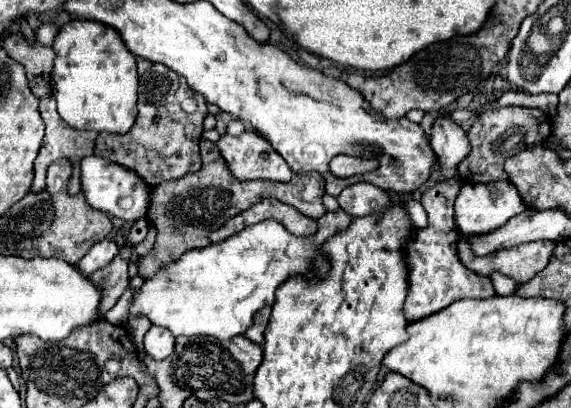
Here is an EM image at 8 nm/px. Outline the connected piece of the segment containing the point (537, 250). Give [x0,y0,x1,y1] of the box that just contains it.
[458,241,552,283]

